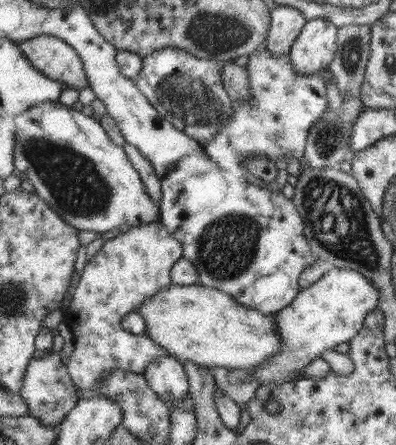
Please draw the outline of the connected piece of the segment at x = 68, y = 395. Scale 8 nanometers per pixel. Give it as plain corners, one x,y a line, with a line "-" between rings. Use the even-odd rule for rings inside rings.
53,349
37,353
25,369
25,375
19,395
29,406
29,415
37,418
46,426
57,426
78,402
77,386
68,374
66,362
62,363
61,351
53,353

